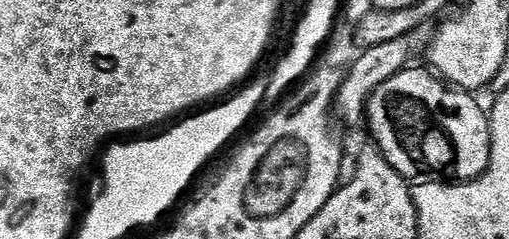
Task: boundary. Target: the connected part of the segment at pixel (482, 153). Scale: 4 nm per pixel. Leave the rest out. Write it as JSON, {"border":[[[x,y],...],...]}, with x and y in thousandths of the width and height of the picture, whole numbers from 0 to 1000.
{"border":[[[811,289],[752,335],[725,397],[717,485],[733,556],[731,607],[806,766],[933,753],[965,653],[959,473],[945,464],[927,389],[876,351],[841,289]]]}

